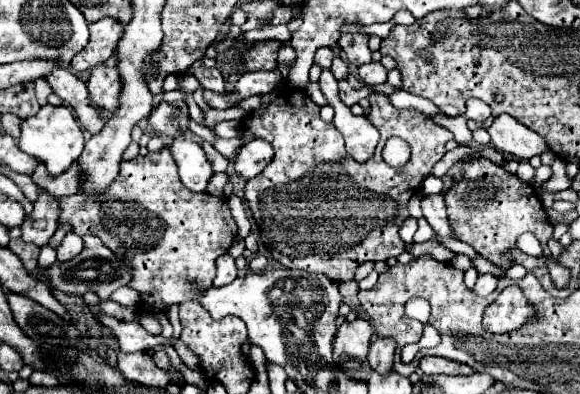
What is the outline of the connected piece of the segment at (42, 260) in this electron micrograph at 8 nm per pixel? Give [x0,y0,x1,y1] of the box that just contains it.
[38,246,56,269]

